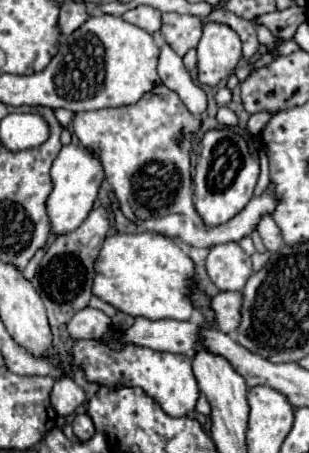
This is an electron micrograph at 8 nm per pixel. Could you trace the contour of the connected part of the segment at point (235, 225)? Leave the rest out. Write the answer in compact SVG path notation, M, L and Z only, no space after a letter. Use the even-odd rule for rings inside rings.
M162 84L154 86L150 92L146 92L142 96L140 102L136 102L132 106L78 112L74 116L72 128L74 128L74 134L78 136L80 144L94 150L100 156L104 172L106 172L106 180L112 184L122 212L132 222L144 226L146 230L160 232L164 236L180 236L190 246L210 248L210 246L224 244L224 242L230 242L230 240L240 242L242 238L250 236L258 228L260 220L266 214L274 214L274 210L276 210L276 206L280 202L278 196L276 196L276 186L274 186L274 182L270 182L268 188L260 196L254 196L248 202L248 206L240 214L236 214L232 220L222 224L222 228L208 228L202 222L202 218L198 216L198 212L196 212L196 208L192 204L192 178L190 178L190 154L192 154L192 144L190 142L192 142L194 132L200 128L200 120L196 120L186 110L186 106L178 98L178 94L174 94L172 90L168 90Z

